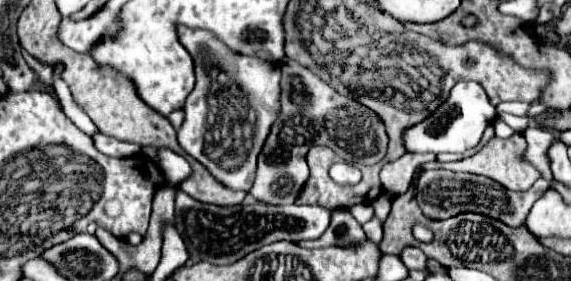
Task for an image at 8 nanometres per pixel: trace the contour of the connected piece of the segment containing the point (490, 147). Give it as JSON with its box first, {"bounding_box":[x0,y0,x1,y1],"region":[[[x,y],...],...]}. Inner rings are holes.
{"bounding_box":[447,133,541,191],"region":[[[521,133],[513,135],[511,139],[499,139],[499,137],[493,137],[479,153],[471,155],[471,157],[465,157],[461,161],[455,161],[453,167],[449,165],[447,169],[453,169],[453,171],[461,171],[461,173],[475,173],[475,175],[483,175],[483,177],[489,177],[497,183],[501,183],[505,189],[509,191],[527,191],[539,177],[541,173],[523,159],[523,153],[525,153],[525,137]]]}

